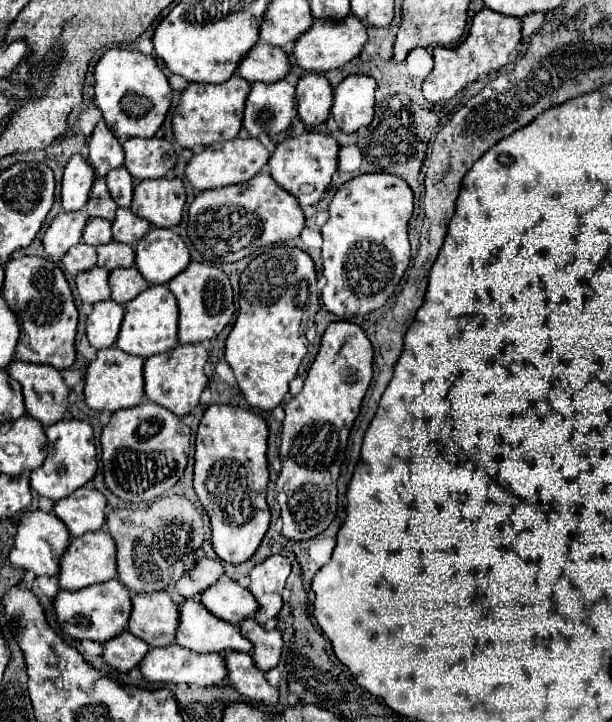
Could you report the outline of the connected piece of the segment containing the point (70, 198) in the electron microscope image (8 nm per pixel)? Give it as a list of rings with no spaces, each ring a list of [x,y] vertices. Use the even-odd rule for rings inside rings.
[[[75,154],[63,172],[63,188],[61,188],[63,210],[67,212],[81,210],[89,200],[93,182],[95,182],[93,166],[85,156]]]

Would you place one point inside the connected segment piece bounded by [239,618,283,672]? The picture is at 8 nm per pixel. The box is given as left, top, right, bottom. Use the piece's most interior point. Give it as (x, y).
(267, 644)

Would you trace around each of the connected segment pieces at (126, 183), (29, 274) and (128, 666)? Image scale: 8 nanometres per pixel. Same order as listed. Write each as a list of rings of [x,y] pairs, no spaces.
[[[115,168],[107,174],[107,188],[113,196],[113,200],[123,206],[129,208],[131,206],[131,198],[133,198],[133,176],[127,172],[127,168]]]
[[[23,256],[11,258],[5,268],[5,286],[1,296],[21,320],[21,342],[17,344],[15,358],[23,362],[41,362],[57,370],[71,368],[75,362],[75,334],[77,334],[77,308],[61,268],[49,258]]]
[[[123,632],[121,636],[115,636],[115,640],[109,640],[103,648],[105,648],[103,652],[105,662],[121,672],[129,672],[137,668],[139,662],[149,652],[149,644],[133,636],[131,632]]]

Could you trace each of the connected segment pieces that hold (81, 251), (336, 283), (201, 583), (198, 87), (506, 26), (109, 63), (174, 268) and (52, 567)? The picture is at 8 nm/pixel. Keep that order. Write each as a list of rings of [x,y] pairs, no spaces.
[[[79,244],[79,246],[73,246],[63,258],[61,258],[63,266],[71,272],[71,274],[79,274],[83,270],[89,270],[97,264],[97,250],[93,246],[87,246],[87,244]]]
[[[363,174],[347,184],[343,184],[329,204],[329,220],[323,226],[323,276],[327,284],[321,292],[323,304],[331,314],[339,318],[365,316],[387,304],[397,284],[401,282],[409,260],[409,240],[407,240],[407,222],[413,214],[413,192],[399,178],[391,174]]]
[[[197,560],[195,568],[185,576],[185,580],[179,580],[177,590],[185,598],[193,598],[201,592],[205,592],[211,584],[215,584],[225,574],[225,568],[219,560]]]
[[[233,76],[223,84],[189,84],[181,94],[181,102],[173,116],[173,134],[177,144],[193,150],[195,146],[211,146],[215,142],[233,140],[241,130],[249,90],[251,84],[241,76]]]
[[[483,8],[473,16],[471,30],[465,42],[461,42],[457,48],[447,46],[435,46],[433,58],[435,66],[427,80],[423,82],[423,96],[429,102],[443,102],[453,98],[459,90],[465,88],[465,84],[475,82],[479,74],[489,74],[493,70],[499,70],[505,64],[515,62],[517,58],[517,44],[521,40],[521,20],[509,18],[505,14],[497,14],[491,8]]]
[[[111,48],[95,66],[95,104],[103,110],[103,118],[111,132],[125,142],[127,138],[153,138],[163,126],[163,120],[171,108],[173,90],[167,82],[163,68],[153,56],[137,50]]]
[[[151,228],[135,246],[137,270],[149,284],[167,284],[191,260],[183,238],[169,228]]]
[[[33,510],[33,512],[27,512],[19,522],[15,546],[9,554],[9,560],[11,560],[11,564],[15,564],[23,570],[35,572],[37,576],[41,576],[41,574],[57,576],[59,560],[65,554],[65,550],[69,548],[69,542],[71,542],[71,534],[67,532],[67,526],[55,518],[55,514],[43,512],[43,510]]]

